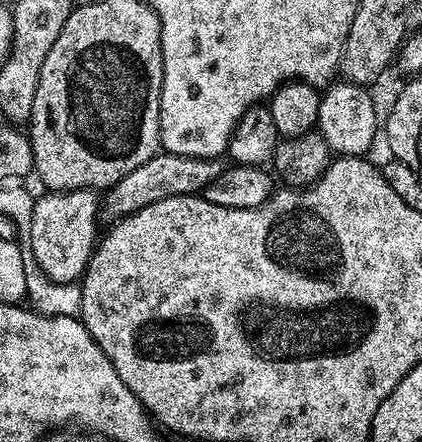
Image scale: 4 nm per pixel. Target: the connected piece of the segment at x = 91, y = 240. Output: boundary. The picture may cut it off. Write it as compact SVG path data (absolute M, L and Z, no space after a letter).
M49 191L38 198L33 205L31 225L27 232L28 250L32 251L39 269L56 283L77 283L85 274L85 266L93 256L93 248L99 239L97 231L97 211L99 215L99 195L96 191Z

